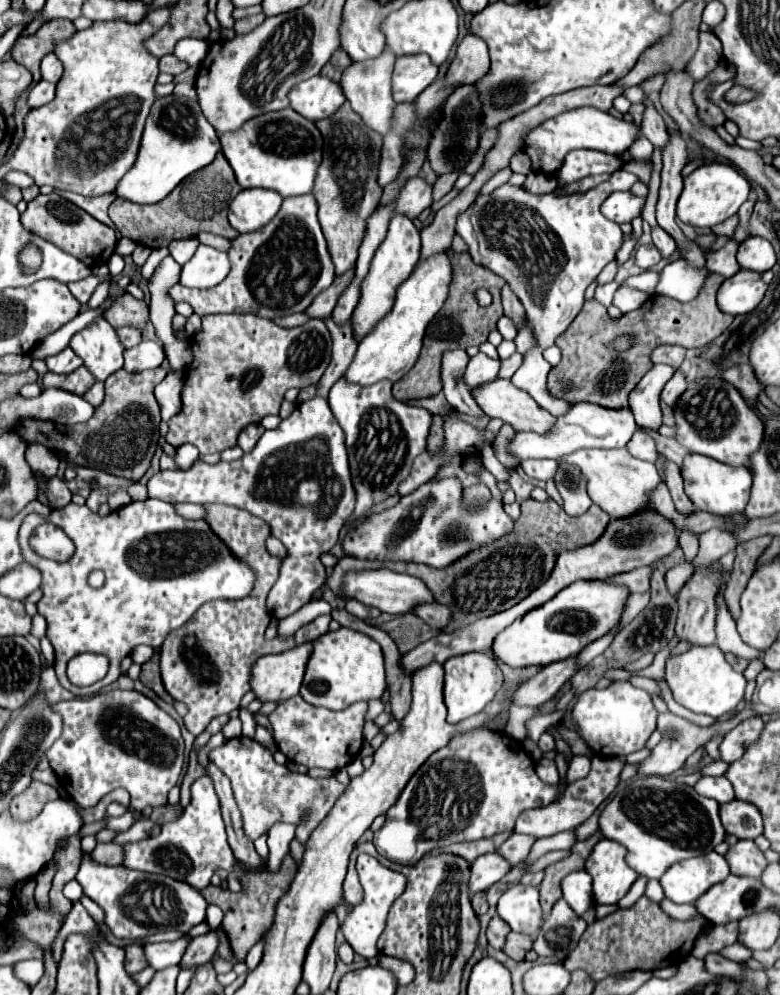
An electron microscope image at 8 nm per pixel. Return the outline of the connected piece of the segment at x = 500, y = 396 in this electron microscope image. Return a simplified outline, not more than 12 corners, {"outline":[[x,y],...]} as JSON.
{"outline":[[510,379],[484,383],[474,393],[488,417],[516,431],[548,435],[556,417]]}

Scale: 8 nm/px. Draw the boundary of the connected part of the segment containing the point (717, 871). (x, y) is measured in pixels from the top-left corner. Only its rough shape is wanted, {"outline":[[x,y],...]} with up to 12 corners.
{"outline":[[716,851],[684,859],[660,877],[666,897],[694,903],[730,875]]}

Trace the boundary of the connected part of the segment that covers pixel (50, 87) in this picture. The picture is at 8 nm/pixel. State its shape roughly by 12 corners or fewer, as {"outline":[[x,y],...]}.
{"outline":[[39,81],[30,89],[28,105],[42,107],[54,99],[56,85]]}

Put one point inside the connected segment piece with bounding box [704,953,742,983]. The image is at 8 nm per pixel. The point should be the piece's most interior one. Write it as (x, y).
(715, 963)

